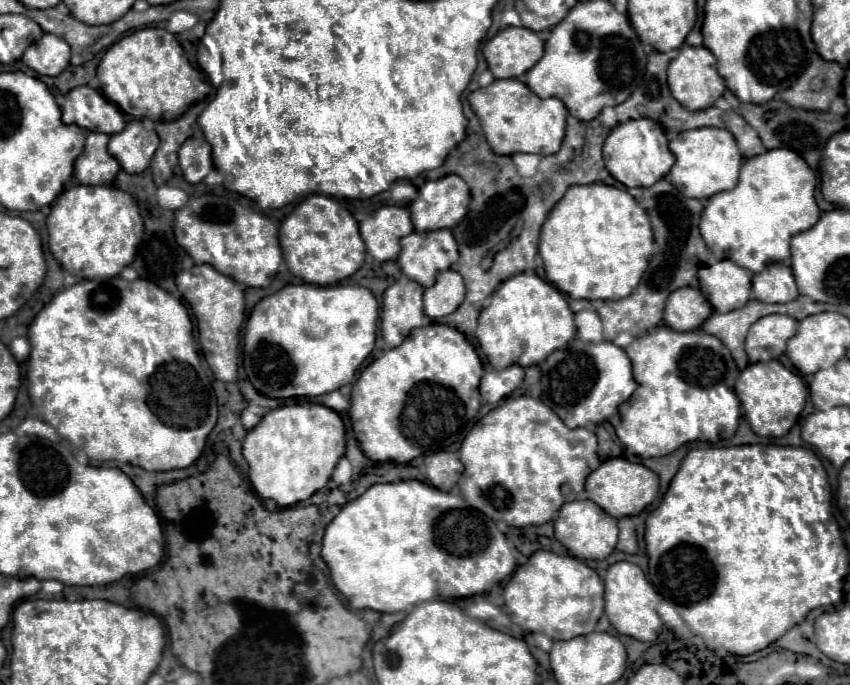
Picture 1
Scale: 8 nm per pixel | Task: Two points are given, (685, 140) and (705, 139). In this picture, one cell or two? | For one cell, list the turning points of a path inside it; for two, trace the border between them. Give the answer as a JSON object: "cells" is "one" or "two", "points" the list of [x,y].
{"cells":"one","points":[[697,136]]}

